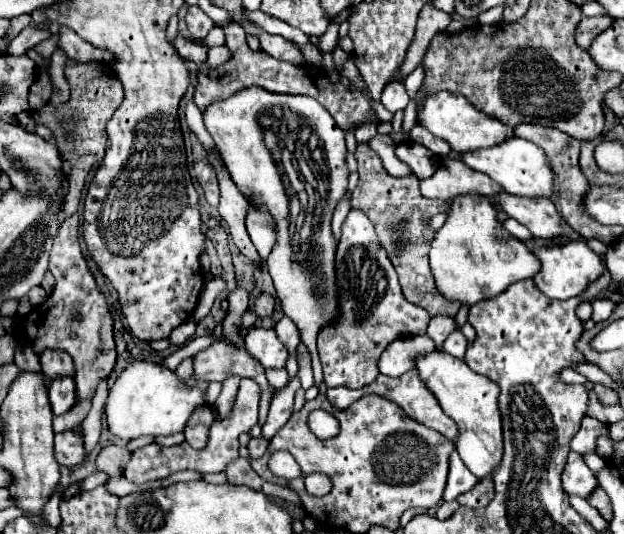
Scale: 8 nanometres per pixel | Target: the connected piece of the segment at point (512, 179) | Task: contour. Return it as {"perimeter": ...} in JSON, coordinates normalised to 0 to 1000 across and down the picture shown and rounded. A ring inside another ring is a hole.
{"perimeter":[[[816,257],[816,264],[803,264],[803,272],[790,272],[784,279],[761,279],[761,283],[745,283],[736,287],[739,301],[748,305],[755,316],[780,324],[790,339],[796,339],[813,361],[822,365],[841,365],[841,369],[864,369],[883,365],[886,350],[886,320],[877,309],[870,279],[861,272],[848,268],[845,260],[832,257]]]}

